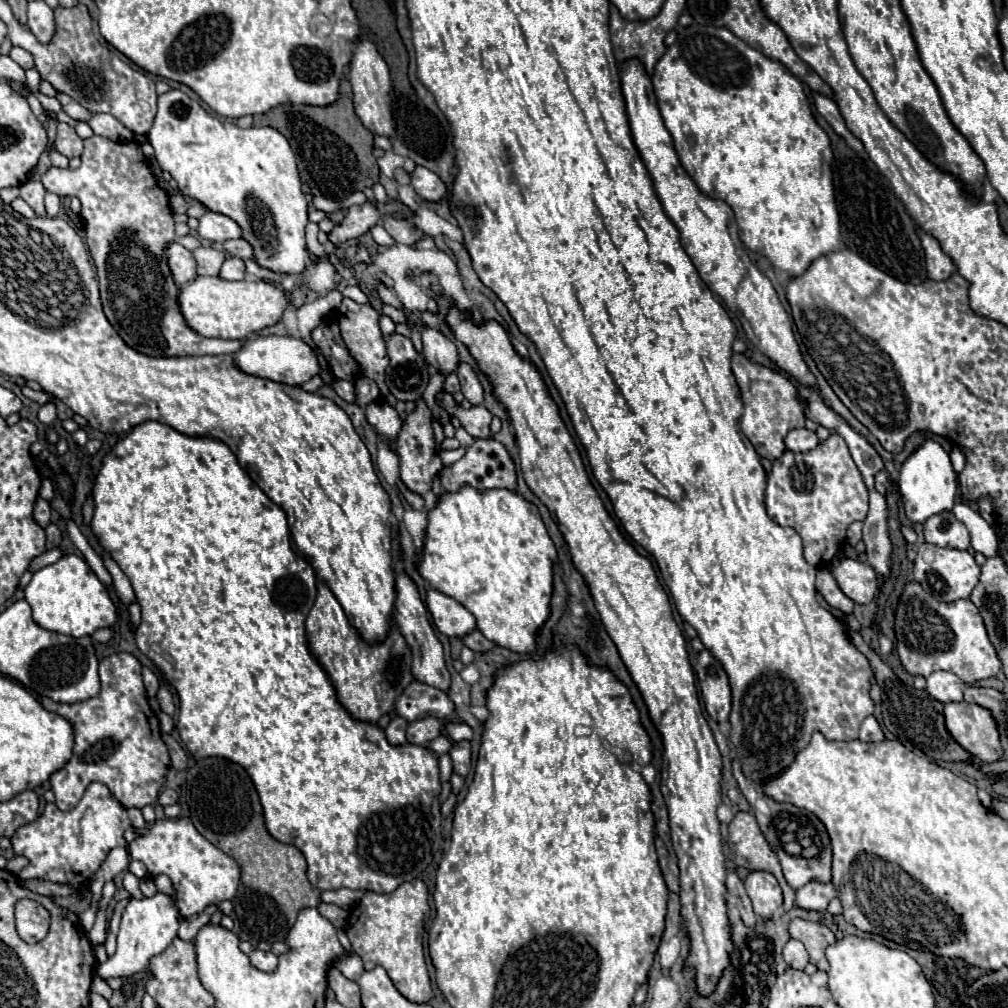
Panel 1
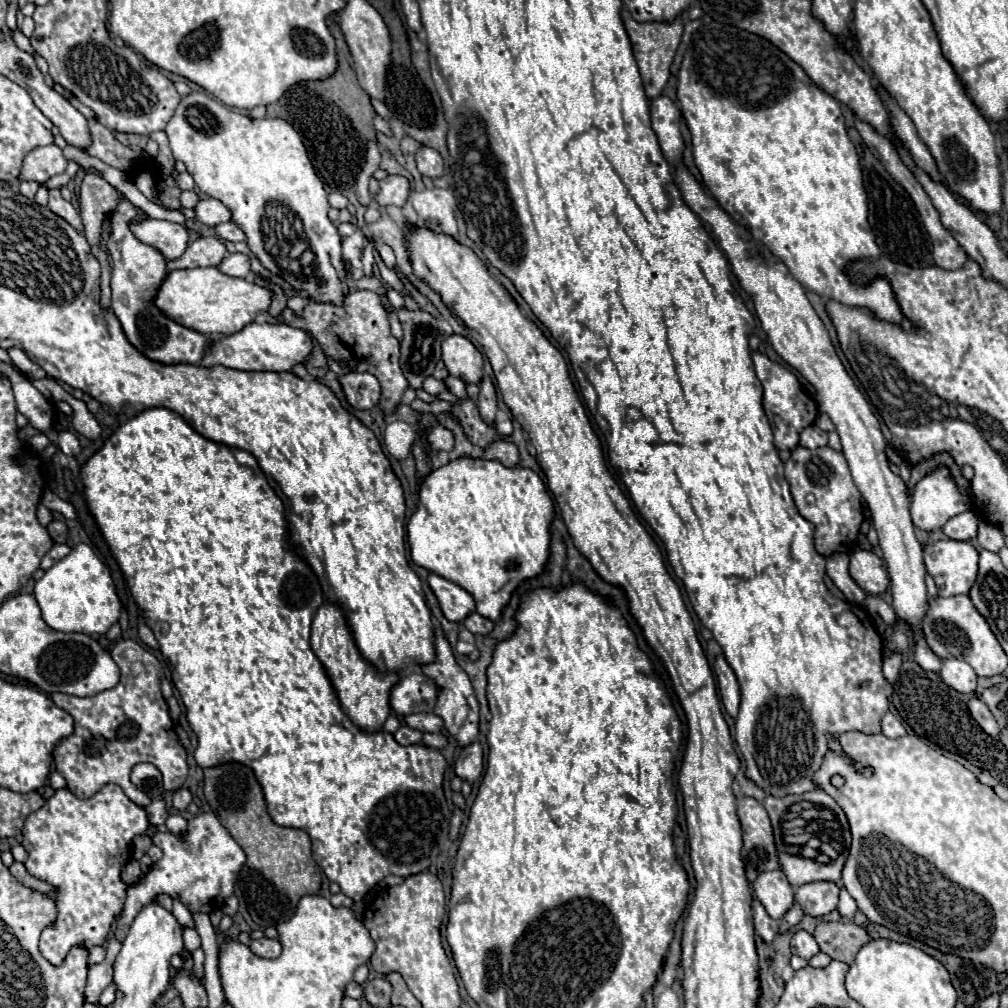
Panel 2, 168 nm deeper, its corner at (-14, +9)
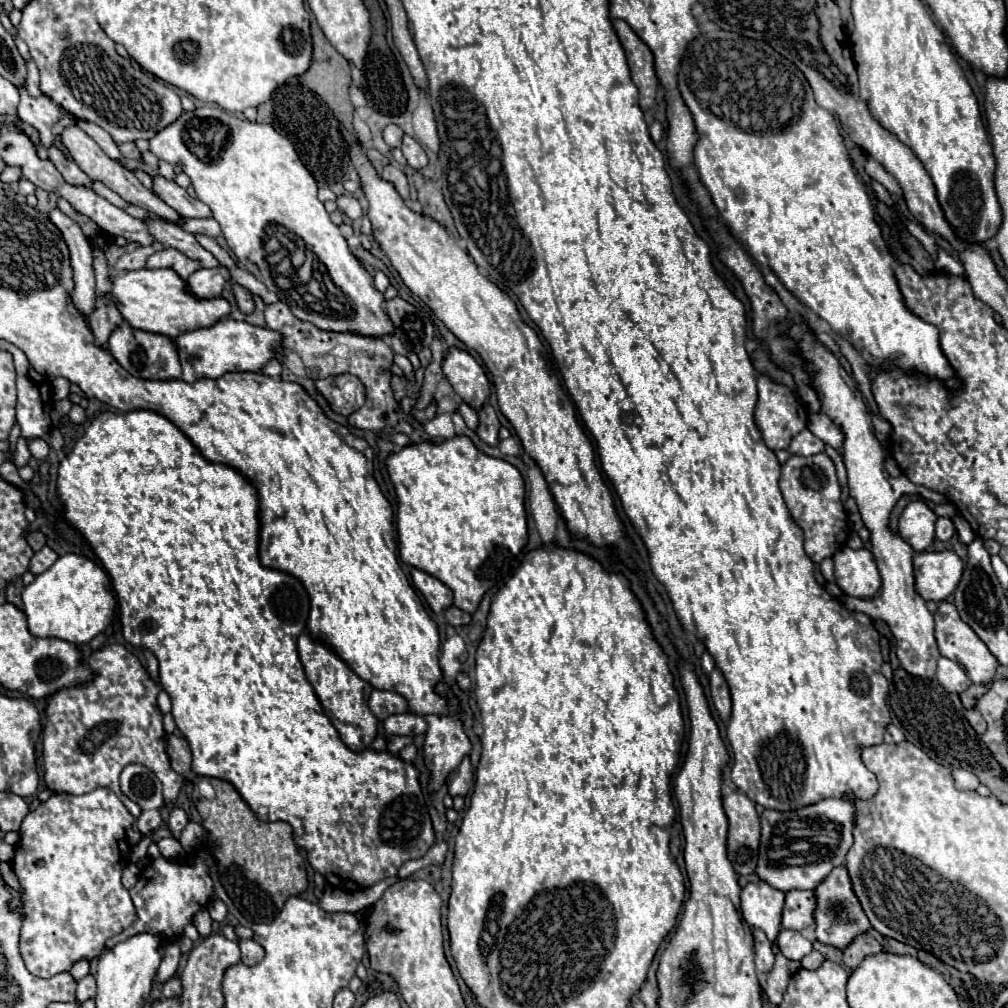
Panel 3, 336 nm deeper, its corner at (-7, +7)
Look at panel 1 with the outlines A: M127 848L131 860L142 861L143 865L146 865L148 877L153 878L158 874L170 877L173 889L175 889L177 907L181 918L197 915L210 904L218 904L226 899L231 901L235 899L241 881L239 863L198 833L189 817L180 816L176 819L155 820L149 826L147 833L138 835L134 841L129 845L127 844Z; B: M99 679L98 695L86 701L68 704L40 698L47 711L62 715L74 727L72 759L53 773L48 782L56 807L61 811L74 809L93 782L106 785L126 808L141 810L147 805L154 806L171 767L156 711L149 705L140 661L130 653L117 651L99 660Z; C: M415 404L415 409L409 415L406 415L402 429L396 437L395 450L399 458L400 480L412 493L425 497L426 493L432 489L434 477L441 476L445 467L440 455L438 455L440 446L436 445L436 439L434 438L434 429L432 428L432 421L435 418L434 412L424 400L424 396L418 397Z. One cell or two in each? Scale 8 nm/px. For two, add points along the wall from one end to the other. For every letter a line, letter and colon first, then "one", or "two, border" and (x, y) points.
A: one
B: one
C: one

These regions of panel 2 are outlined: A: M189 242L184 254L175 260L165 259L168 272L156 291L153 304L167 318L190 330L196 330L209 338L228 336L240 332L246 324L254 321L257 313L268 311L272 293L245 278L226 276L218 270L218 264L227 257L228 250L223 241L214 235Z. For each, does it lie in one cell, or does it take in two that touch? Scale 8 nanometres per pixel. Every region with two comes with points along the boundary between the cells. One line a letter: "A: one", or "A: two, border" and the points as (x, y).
A: two, border (217, 267), (198, 266), (168, 269)

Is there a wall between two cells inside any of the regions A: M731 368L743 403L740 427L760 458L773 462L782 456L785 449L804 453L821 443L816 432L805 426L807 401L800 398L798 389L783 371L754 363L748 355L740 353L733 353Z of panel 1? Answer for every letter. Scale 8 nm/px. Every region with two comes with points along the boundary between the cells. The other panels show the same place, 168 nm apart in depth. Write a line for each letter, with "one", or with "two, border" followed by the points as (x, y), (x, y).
A: two, border (804, 426), (794, 427), (785, 435), (783, 443), (786, 448)

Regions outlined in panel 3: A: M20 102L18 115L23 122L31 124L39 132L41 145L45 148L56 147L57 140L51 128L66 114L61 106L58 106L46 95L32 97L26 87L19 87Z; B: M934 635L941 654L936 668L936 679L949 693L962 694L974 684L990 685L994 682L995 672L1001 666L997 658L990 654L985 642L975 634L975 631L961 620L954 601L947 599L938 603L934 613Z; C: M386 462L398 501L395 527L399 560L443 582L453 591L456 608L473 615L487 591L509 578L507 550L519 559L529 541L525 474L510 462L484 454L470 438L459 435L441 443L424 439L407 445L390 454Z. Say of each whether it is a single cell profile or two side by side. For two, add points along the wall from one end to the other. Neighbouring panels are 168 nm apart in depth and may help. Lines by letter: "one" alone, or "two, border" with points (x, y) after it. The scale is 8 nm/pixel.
A: one
B: two, border (941, 657), (944, 656), (952, 659), (972, 682)
C: one

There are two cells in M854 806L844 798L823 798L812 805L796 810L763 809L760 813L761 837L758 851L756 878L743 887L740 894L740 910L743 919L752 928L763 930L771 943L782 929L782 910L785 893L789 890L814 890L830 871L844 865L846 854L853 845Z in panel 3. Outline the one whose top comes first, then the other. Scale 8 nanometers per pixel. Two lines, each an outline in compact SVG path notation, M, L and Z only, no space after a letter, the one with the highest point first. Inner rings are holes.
M823 798L812 805L796 810L763 809L760 813L761 837L758 851L756 878L786 893L789 890L814 890L830 871L844 865L846 854L853 845L854 806L844 798Z
M753 879L740 894L740 910L743 919L752 928L763 930L771 943L782 929L782 910L785 893L772 888L761 879Z

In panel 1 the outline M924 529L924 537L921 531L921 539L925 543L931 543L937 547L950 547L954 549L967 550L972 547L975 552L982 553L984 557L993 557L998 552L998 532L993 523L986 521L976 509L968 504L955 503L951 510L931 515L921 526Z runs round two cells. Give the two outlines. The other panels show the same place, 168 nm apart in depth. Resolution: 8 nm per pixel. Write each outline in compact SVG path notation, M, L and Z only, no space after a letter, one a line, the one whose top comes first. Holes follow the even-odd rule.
M955 503L951 509L956 518L964 523L970 533L971 547L984 557L993 557L998 552L998 532L994 529L993 523L986 521L976 509L968 504Z
M952 510L931 515L921 526L921 539L937 547L967 550L971 547L970 533Z

